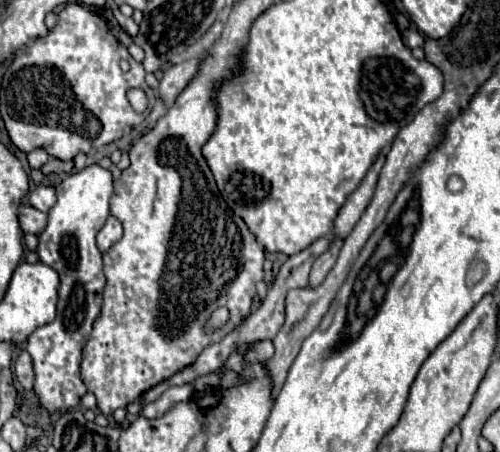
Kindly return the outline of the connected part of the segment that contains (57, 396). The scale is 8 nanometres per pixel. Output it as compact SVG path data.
M98 163L84 167L82 171L66 177L56 187L58 201L48 213L48 225L40 233L38 255L40 261L54 267L60 275L60 299L56 319L48 325L38 327L28 337L28 353L34 361L36 385L34 393L48 411L68 411L80 405L80 397L86 387L80 379L82 349L92 331L92 323L102 307L102 289L106 285L102 253L96 247L96 235L104 227L110 215L112 195L112 173Z

